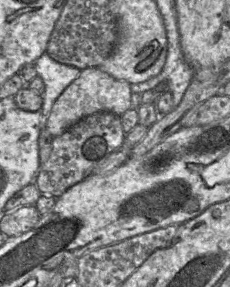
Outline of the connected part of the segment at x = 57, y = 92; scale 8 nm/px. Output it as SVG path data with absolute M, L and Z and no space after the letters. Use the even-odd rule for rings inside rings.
M46 52L35 61L35 66L38 76L42 78L45 84L40 111L44 118L48 118L57 98L78 78L81 70L53 60Z

